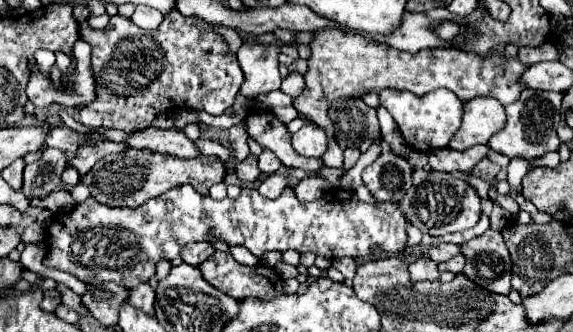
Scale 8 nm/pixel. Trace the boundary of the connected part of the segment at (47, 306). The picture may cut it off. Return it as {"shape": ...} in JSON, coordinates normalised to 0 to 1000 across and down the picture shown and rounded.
{"shape":[[[101,870],[77,877],[77,907],[73,907],[73,931],[77,931],[77,937],[94,937],[94,925],[101,925],[105,913],[108,913],[108,901],[105,901]]]}

